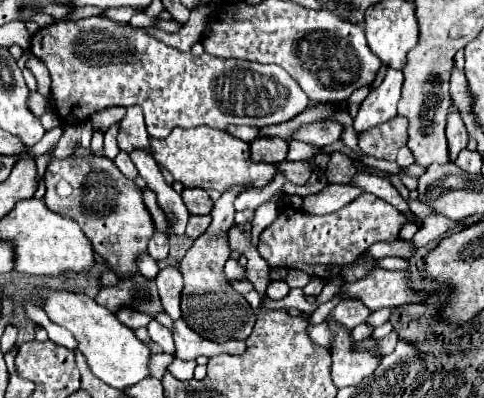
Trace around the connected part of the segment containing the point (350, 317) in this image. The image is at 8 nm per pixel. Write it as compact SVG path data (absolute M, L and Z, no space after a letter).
M342 299L332 309L330 317L348 329L354 329L358 323L364 323L370 317L370 313L372 311L368 307L364 307L364 303L360 299Z

